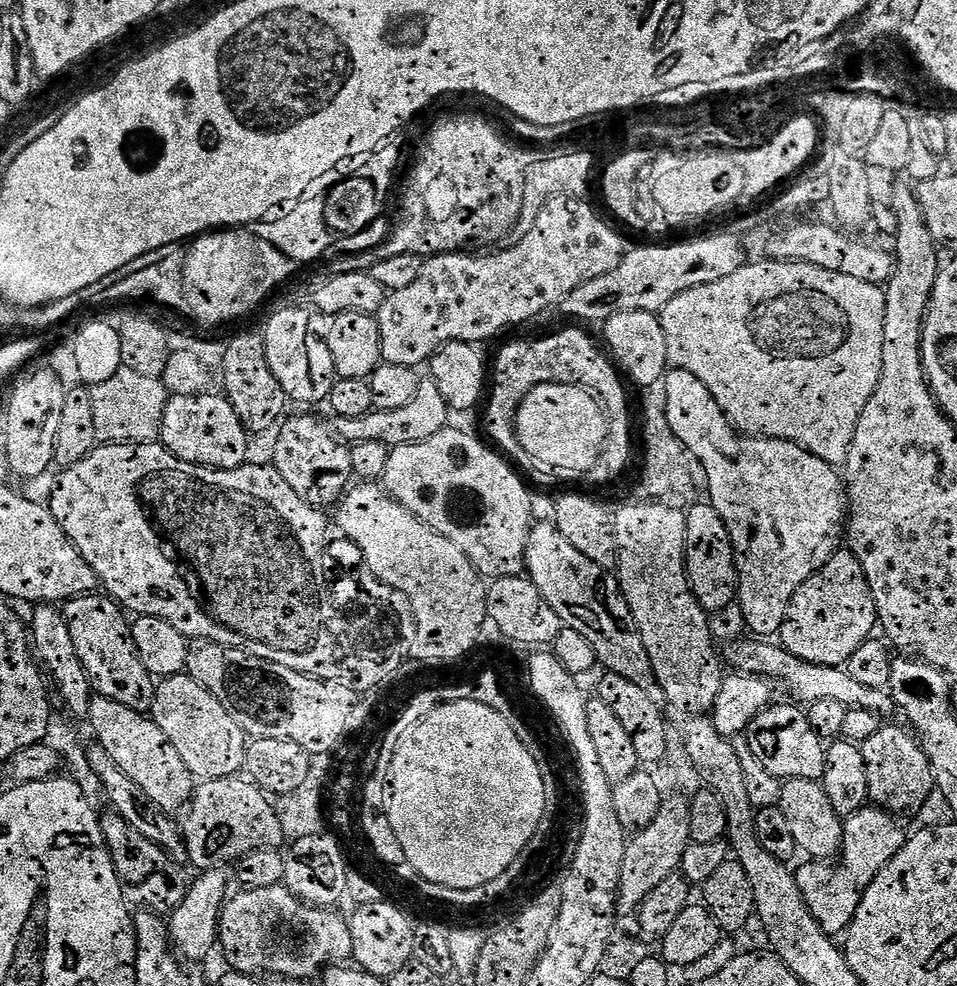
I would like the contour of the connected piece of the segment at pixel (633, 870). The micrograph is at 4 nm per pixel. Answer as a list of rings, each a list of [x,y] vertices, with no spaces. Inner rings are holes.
[[[672,794],[661,803],[660,813],[650,822],[650,826],[639,829],[636,837],[627,841],[622,866],[620,867],[620,886],[618,889],[618,912],[622,917],[639,909],[640,903],[654,890],[654,886],[666,878],[677,875],[682,854],[688,849],[688,824],[690,828],[690,804],[683,795]]]

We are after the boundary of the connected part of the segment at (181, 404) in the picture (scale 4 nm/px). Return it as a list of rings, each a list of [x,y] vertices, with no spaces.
[[[176,394],[176,408],[172,408],[176,416],[163,418],[164,444],[173,457],[176,456],[185,465],[201,464],[208,470],[218,470],[218,458],[210,456],[210,448],[204,450],[202,444],[232,444],[232,448],[240,448],[240,460],[243,464],[250,460],[250,433],[240,421],[240,416],[234,410],[234,406],[223,395],[209,394],[201,396],[198,400],[185,400]]]

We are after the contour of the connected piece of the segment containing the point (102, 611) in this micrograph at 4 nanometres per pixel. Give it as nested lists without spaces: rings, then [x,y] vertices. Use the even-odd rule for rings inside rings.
[[[100,595],[77,596],[63,605],[62,611],[68,620],[77,656],[83,662],[95,691],[105,701],[114,700],[112,702],[117,705],[125,704],[127,708],[137,710],[147,709],[154,700],[154,677],[140,661],[129,621],[124,621],[114,601],[107,600],[112,598]]]

